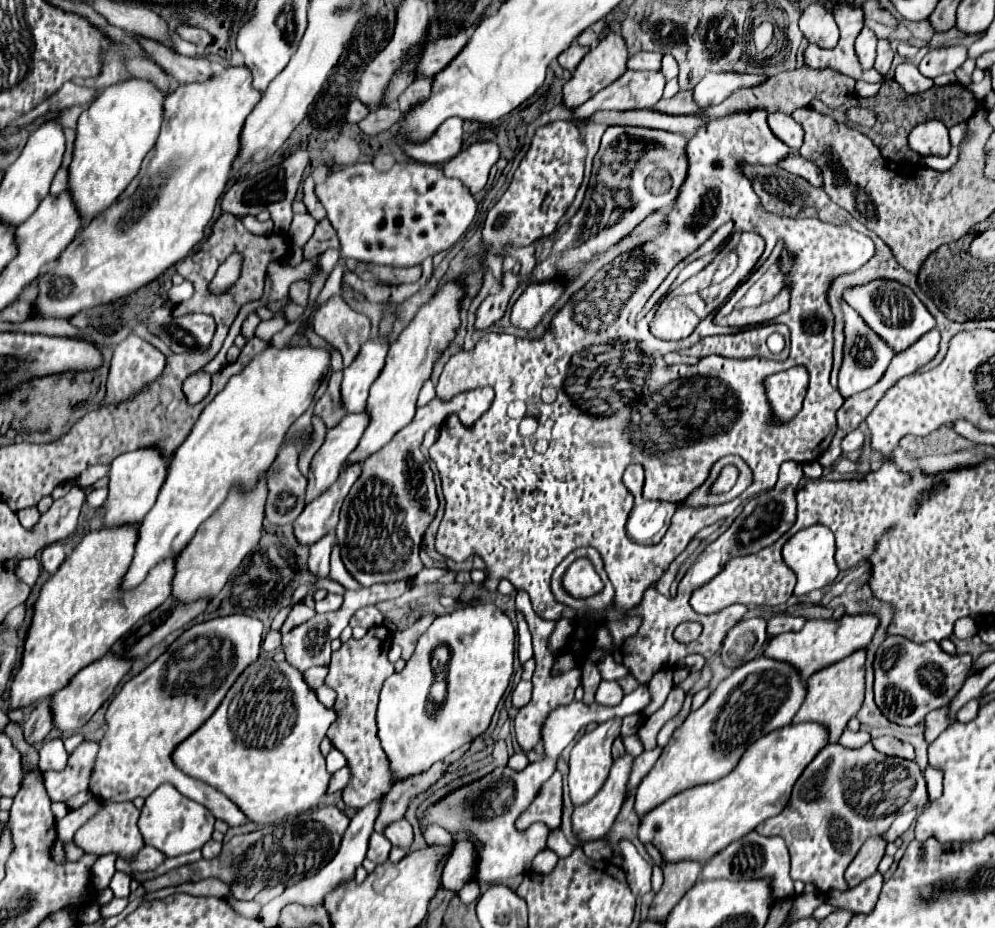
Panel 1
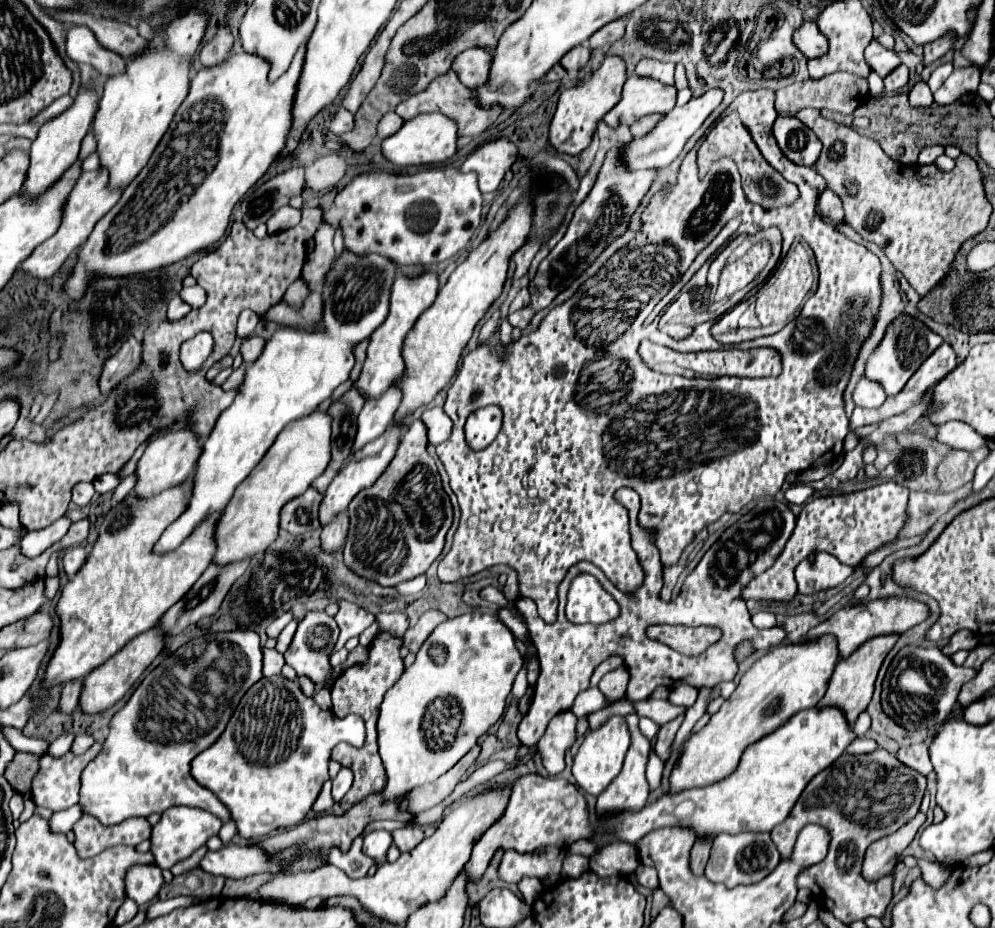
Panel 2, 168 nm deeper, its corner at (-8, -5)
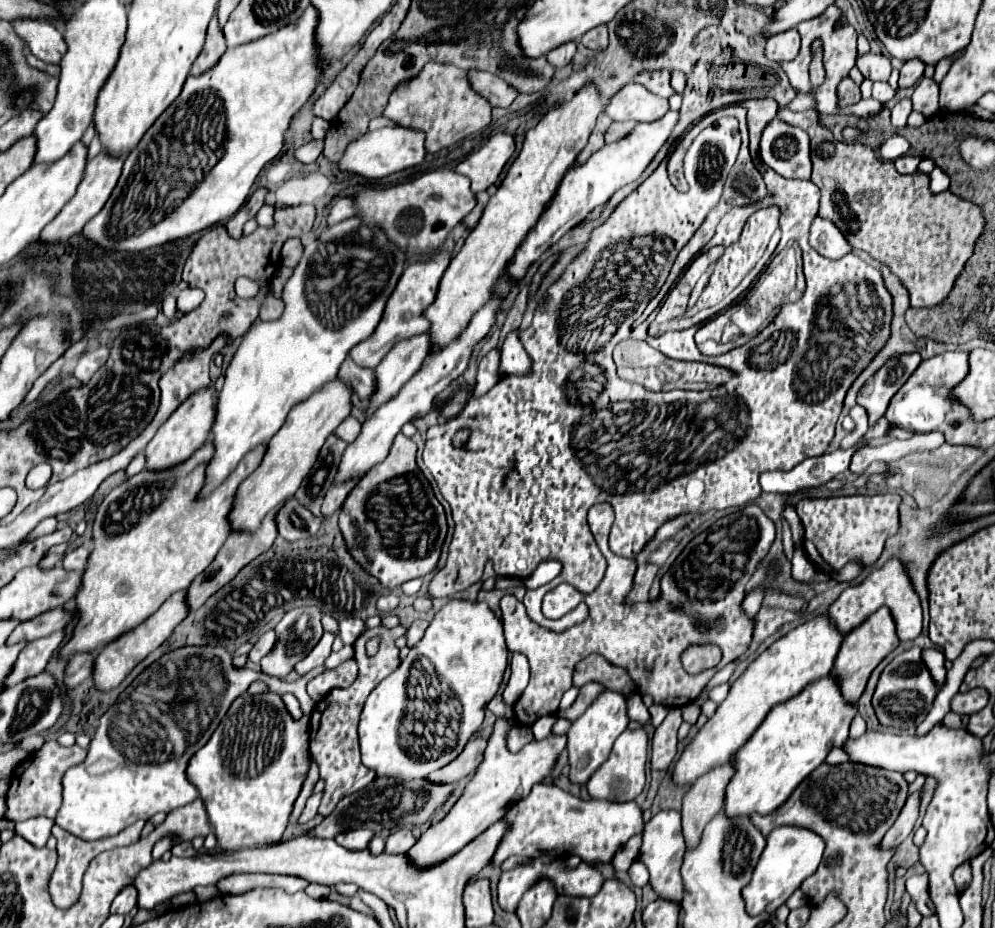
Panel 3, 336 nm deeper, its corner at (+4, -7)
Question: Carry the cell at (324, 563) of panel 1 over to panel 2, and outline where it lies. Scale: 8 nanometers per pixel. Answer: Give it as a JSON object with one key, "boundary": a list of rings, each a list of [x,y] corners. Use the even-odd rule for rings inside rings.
{"boundary":[[[338,513],[330,523],[324,525],[322,531],[322,549],[324,551],[336,551],[342,547],[348,533],[348,513]]]}

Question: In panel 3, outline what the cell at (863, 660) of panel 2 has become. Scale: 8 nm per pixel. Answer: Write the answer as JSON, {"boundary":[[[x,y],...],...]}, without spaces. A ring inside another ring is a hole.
{"boundary":[[[886,607],[878,609],[874,615],[870,615],[860,627],[856,627],[854,631],[850,631],[850,635],[844,637],[838,657],[834,661],[834,667],[830,671],[830,675],[834,679],[838,679],[838,687],[842,691],[842,697],[852,705],[860,699],[866,681],[870,677],[870,673],[874,671],[874,667],[892,651],[896,649],[900,643],[898,635],[896,635],[896,627],[894,627],[894,619],[890,615],[890,611]]]}

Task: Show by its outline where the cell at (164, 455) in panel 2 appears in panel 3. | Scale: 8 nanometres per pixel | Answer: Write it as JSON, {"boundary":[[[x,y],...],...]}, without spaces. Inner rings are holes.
{"boundary":[[[208,387],[204,391],[198,391],[194,395],[190,395],[190,399],[186,399],[170,417],[166,423],[162,423],[162,427],[158,429],[158,433],[152,437],[152,441],[146,445],[144,455],[146,455],[146,467],[148,471],[166,471],[168,467],[176,467],[178,463],[184,463],[186,459],[190,459],[190,455],[194,455],[194,451],[198,451],[210,435],[210,427],[214,423],[214,387]]]}

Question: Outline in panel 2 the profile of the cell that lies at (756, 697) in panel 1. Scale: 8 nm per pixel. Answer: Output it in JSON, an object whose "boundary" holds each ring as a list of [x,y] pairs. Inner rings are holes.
{"boundary":[[[832,635],[814,641],[778,645],[760,657],[740,679],[736,691],[724,701],[710,723],[694,733],[682,747],[682,755],[670,775],[670,793],[706,787],[722,781],[738,767],[742,751],[784,725],[794,713],[816,707],[824,697],[828,681],[838,663],[838,647]]]}

